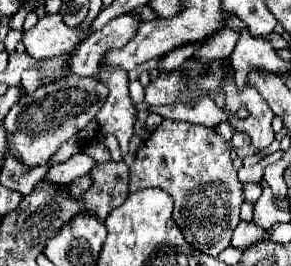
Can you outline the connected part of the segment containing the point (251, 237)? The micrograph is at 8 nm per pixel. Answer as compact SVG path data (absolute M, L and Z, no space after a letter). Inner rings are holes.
M240 220L240 224L238 224L236 230L234 230L234 236L232 236L232 246L246 250L246 248L252 246L256 240L260 240L262 234L264 234L264 230L258 228L253 221Z

